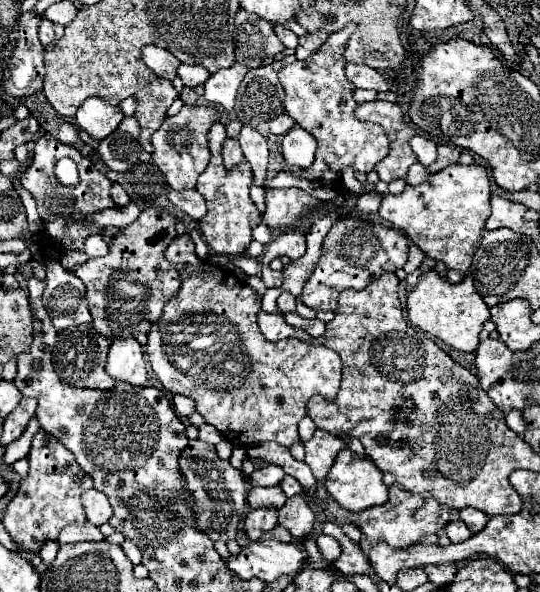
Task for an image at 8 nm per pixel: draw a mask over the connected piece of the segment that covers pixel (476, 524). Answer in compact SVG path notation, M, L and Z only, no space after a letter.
M466 507L466 509L460 511L460 519L470 527L472 533L482 531L486 527L486 523L490 521L490 517L486 513L482 513L478 509L470 509L470 507Z

